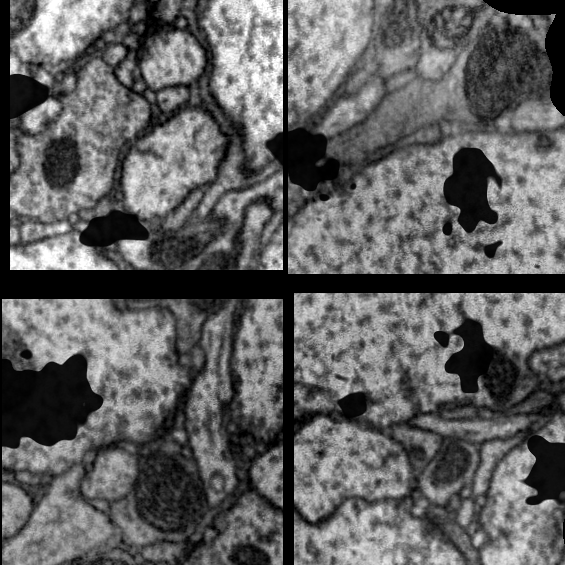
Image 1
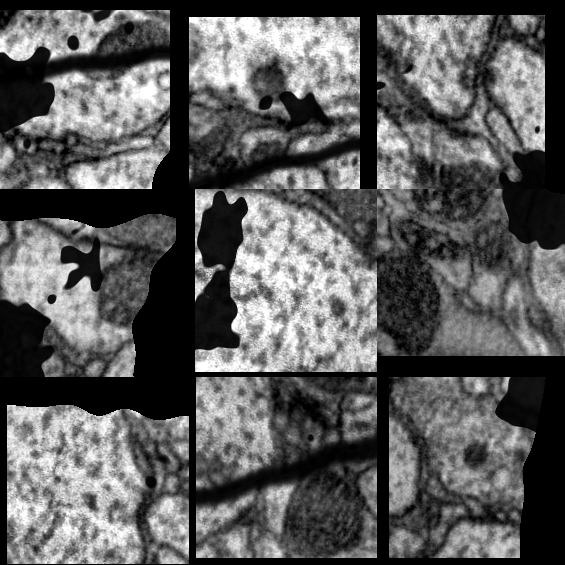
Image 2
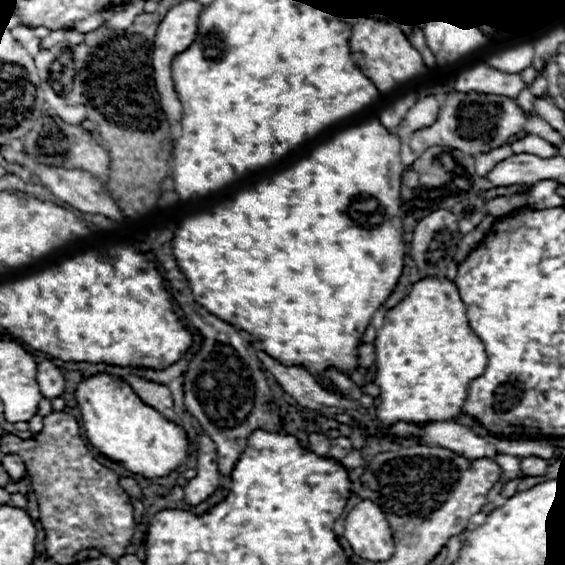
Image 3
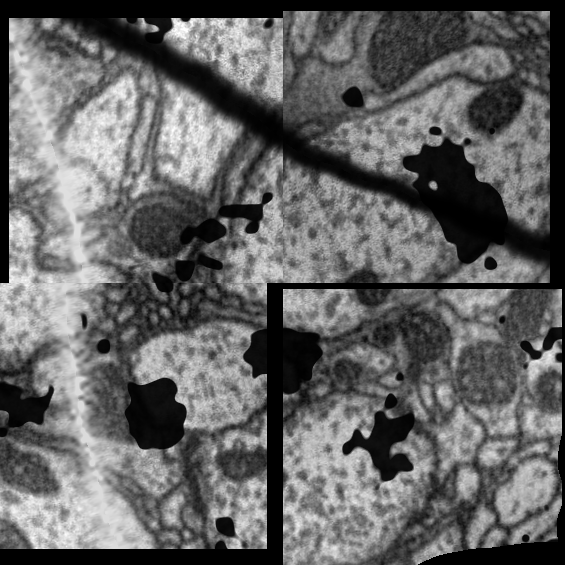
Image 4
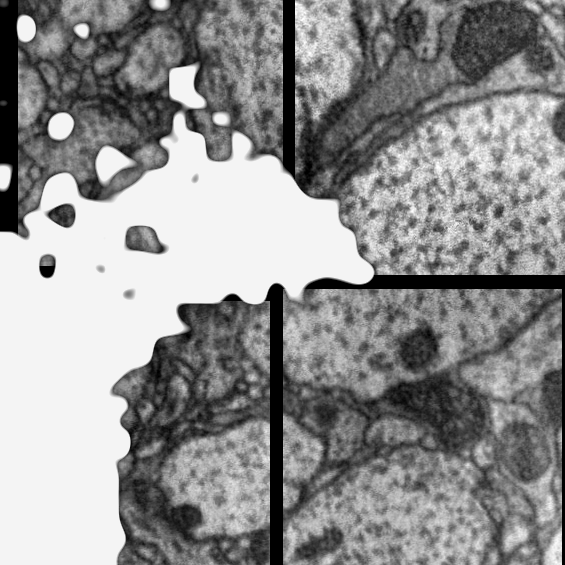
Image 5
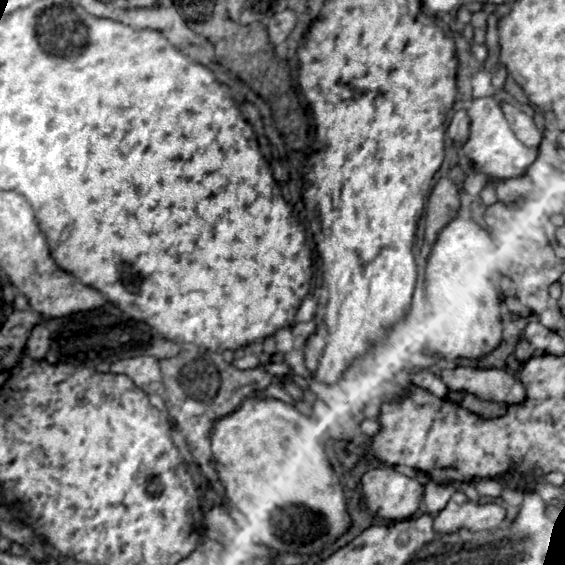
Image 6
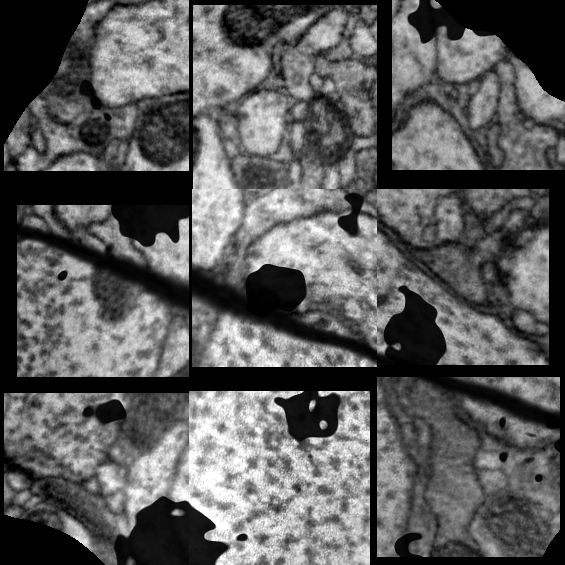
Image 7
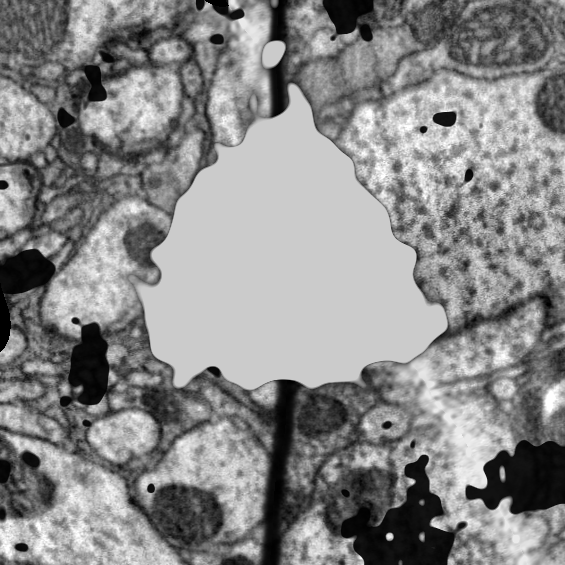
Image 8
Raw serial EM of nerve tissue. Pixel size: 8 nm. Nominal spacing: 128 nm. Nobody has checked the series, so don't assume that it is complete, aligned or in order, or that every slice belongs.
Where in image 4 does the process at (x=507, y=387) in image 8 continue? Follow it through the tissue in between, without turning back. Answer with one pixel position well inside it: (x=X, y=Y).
(x=446, y=397)

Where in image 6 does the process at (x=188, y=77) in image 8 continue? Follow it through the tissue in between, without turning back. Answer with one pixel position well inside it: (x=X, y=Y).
(x=458, y=127)

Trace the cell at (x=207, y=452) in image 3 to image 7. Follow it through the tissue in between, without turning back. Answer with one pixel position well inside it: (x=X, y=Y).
(x=410, y=61)

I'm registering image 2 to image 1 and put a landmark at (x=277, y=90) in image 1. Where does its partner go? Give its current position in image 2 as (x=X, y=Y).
(x=65, y=548)

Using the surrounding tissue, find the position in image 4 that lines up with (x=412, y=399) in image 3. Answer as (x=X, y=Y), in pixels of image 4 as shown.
(x=191, y=372)

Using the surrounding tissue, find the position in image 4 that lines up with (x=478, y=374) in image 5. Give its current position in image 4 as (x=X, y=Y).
(x=443, y=296)

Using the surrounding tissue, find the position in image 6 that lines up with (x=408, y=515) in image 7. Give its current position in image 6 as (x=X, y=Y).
(x=201, y=60)

